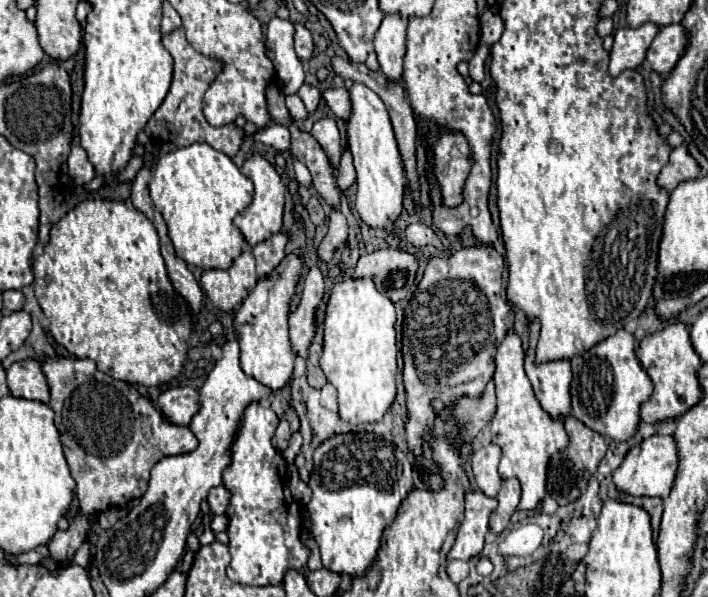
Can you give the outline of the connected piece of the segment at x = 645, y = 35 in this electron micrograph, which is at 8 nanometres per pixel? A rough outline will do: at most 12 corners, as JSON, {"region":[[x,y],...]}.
{"region":[[657,24],[619,28],[609,74],[643,64],[657,36]]}

